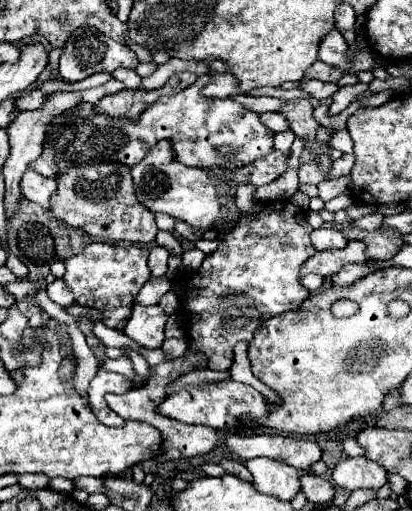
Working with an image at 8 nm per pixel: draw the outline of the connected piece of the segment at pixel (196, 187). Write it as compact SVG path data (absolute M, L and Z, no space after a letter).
M162 139L148 149L146 157L130 169L138 201L152 213L166 213L178 221L188 223L194 231L214 227L220 215L220 203L214 183L200 167L186 167L174 159L170 141Z

